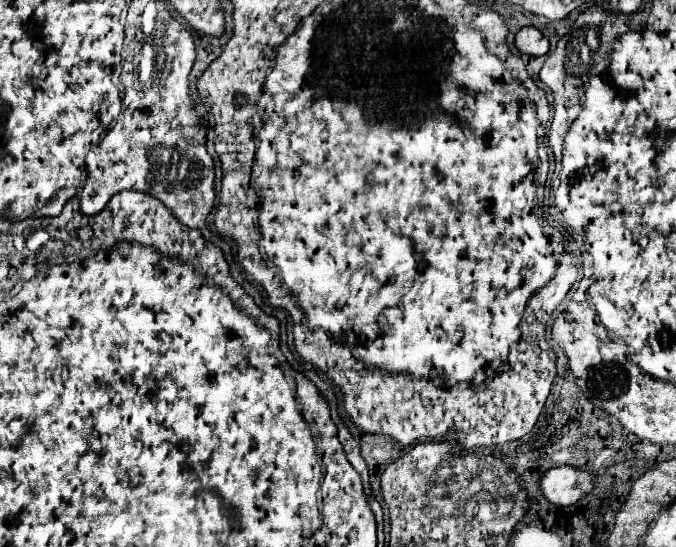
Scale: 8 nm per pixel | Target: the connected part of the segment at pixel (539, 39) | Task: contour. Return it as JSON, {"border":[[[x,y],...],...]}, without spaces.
{"border":[[[533,26],[521,28],[515,36],[515,46],[527,56],[543,56],[549,52],[549,40]]]}

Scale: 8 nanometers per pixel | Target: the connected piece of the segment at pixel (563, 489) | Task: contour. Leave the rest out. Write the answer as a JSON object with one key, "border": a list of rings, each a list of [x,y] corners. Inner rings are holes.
{"border":[[[561,466],[547,470],[539,480],[541,494],[557,506],[571,506],[581,494],[591,492],[593,474],[587,470],[575,470],[573,466]]]}

